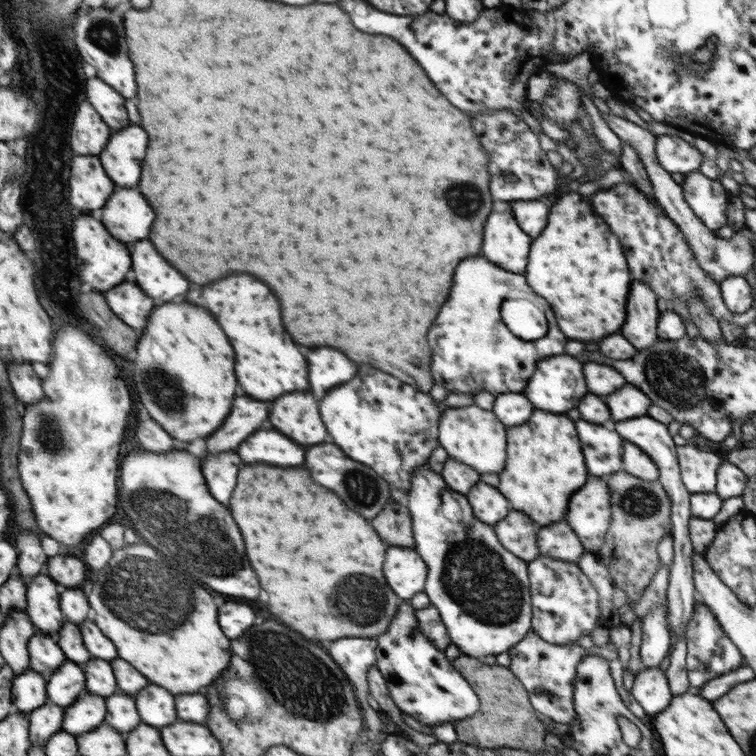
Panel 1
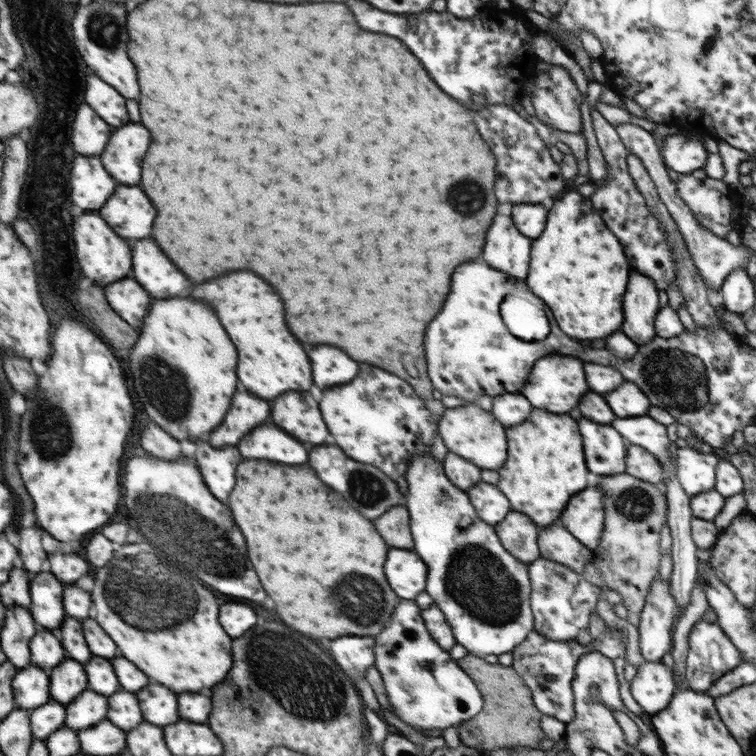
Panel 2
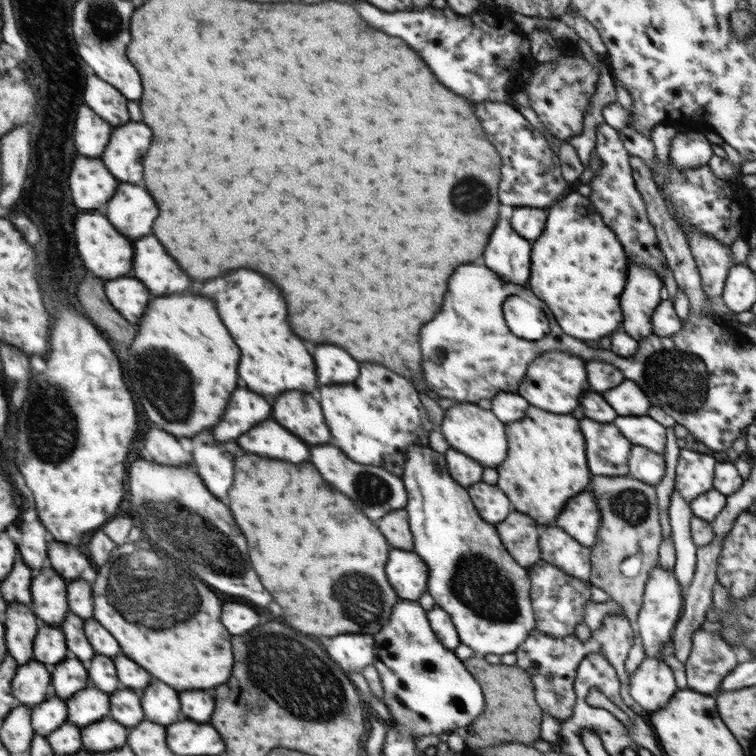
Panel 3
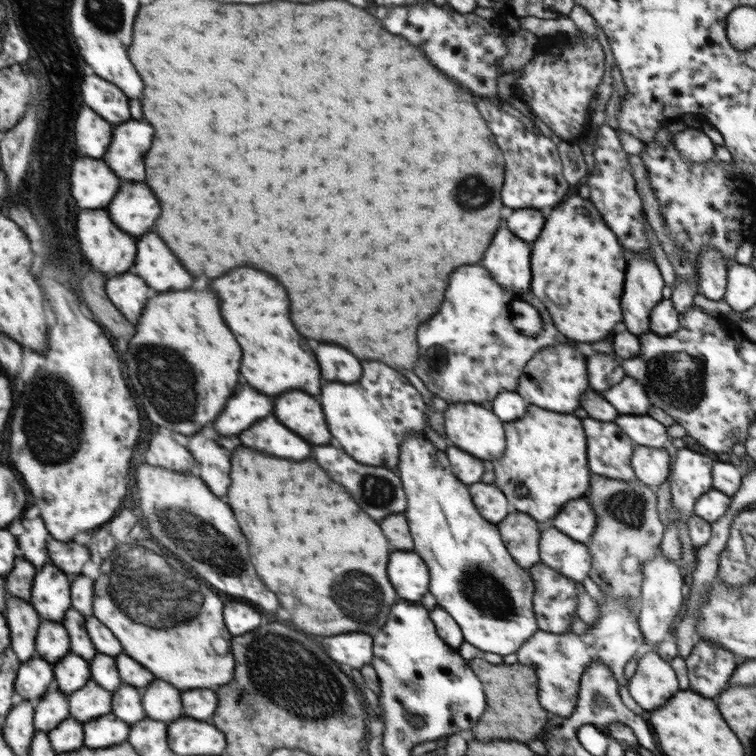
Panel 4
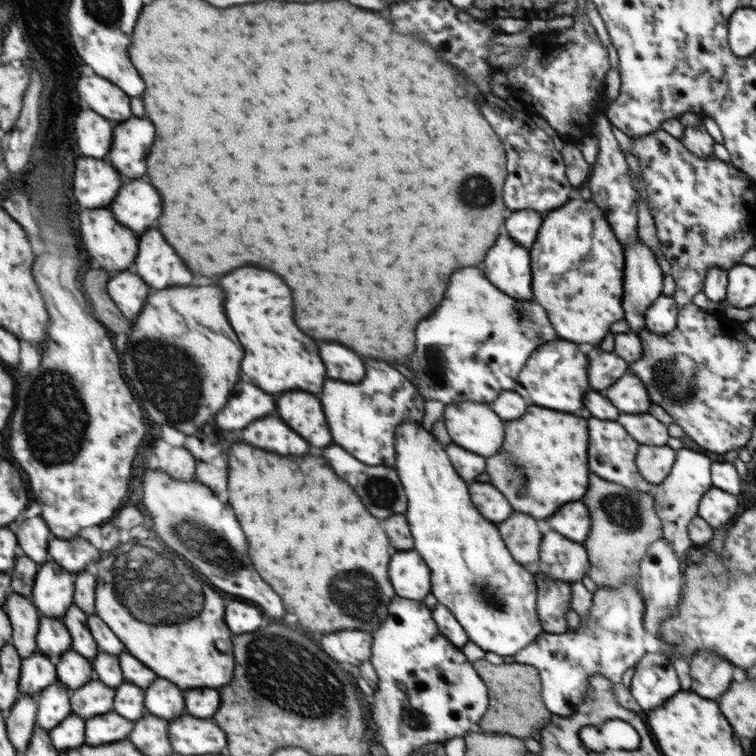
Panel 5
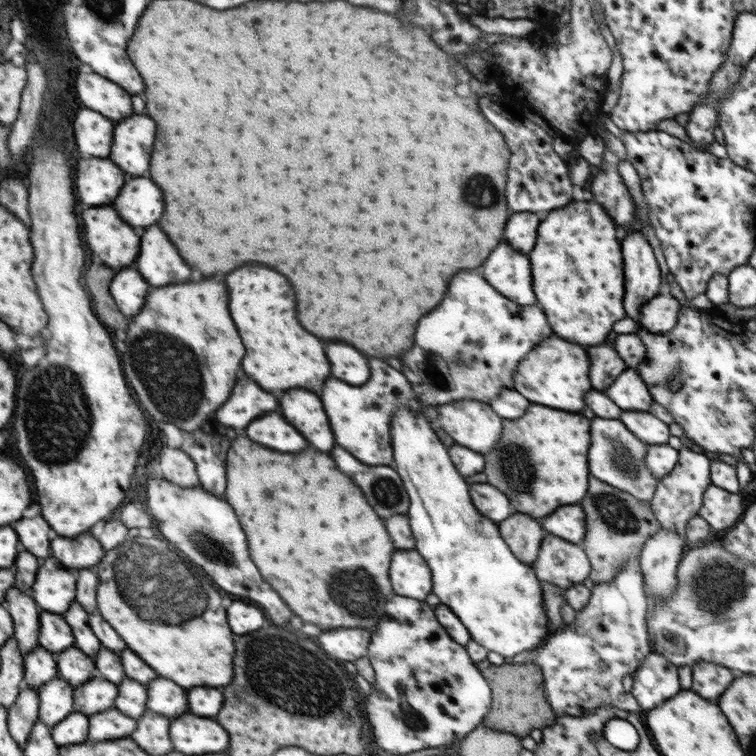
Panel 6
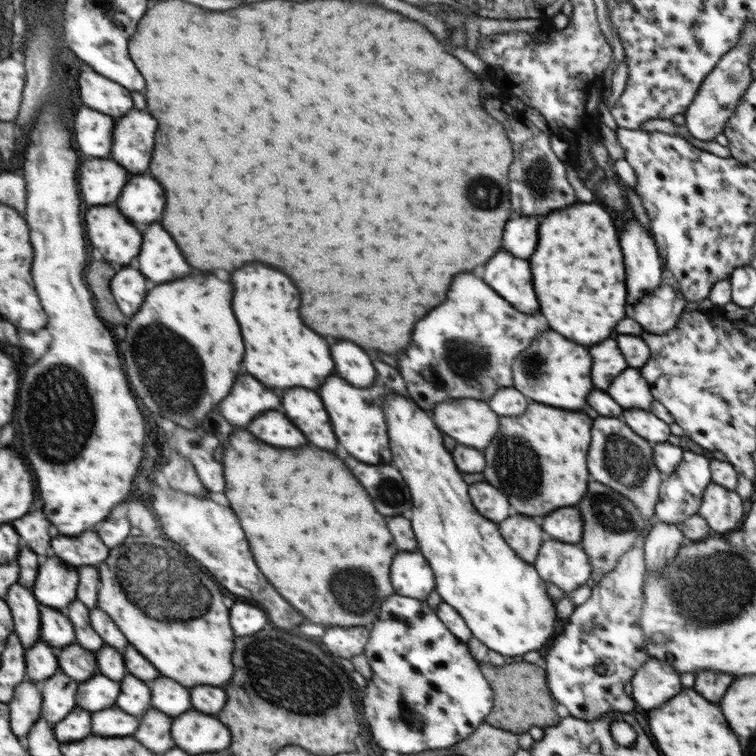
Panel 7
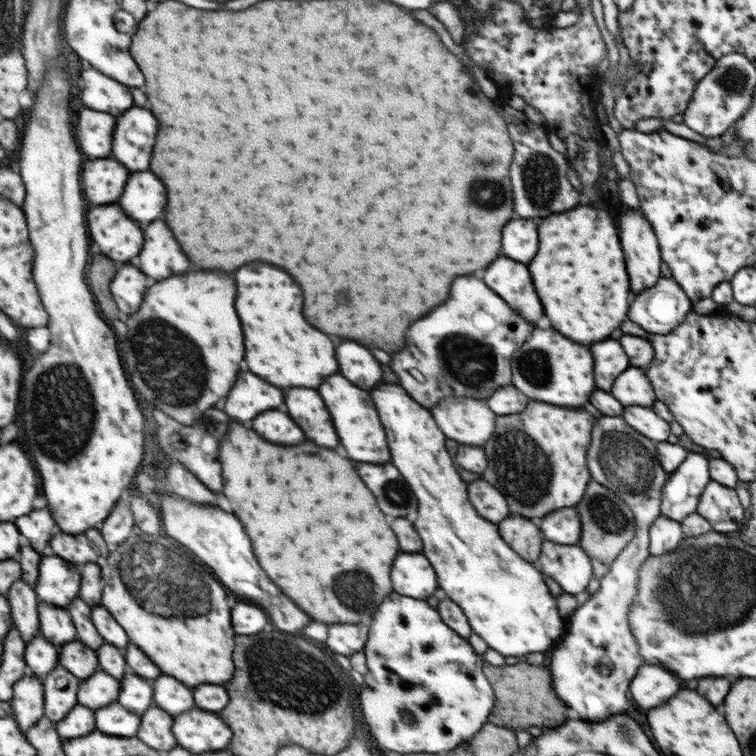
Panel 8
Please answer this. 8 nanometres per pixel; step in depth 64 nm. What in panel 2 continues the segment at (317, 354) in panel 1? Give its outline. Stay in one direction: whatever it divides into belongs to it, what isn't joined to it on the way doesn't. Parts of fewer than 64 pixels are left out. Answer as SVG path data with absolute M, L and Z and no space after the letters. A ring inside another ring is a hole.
M316 346L312 352L308 352L308 356L312 356L312 376L316 376L316 386L320 390L336 386L336 384L346 384L358 374L358 364L334 346Z

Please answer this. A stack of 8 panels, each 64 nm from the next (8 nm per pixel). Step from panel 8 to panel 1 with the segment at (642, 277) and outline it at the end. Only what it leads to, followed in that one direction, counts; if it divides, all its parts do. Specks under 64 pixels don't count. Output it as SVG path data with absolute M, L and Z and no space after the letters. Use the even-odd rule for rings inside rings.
M636 282L636 292L632 292L632 304L628 304L628 324L624 324L622 336L634 344L636 350L644 350L658 340L656 334L658 308L656 294L648 284Z

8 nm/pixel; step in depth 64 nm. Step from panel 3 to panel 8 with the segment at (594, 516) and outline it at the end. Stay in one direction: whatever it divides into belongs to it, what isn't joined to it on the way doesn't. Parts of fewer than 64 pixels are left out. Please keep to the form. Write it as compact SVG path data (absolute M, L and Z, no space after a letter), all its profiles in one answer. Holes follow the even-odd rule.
M576 508L552 512L540 522L544 528L544 540L560 544L578 545L582 541L583 525Z

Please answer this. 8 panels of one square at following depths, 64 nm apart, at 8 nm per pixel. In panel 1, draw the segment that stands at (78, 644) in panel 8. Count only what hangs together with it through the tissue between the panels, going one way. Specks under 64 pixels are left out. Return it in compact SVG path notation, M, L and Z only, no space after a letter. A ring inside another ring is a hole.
M72 660L66 661L63 668L49 681L48 693L50 702L64 709L74 706L87 691L87 675L84 666Z

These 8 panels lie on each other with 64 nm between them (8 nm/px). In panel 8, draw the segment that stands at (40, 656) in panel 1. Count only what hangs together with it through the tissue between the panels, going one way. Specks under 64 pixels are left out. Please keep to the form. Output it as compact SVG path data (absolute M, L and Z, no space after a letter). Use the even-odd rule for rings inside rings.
M39 604L43 634L54 644L62 647L65 644L79 640L79 630L68 608L48 604Z

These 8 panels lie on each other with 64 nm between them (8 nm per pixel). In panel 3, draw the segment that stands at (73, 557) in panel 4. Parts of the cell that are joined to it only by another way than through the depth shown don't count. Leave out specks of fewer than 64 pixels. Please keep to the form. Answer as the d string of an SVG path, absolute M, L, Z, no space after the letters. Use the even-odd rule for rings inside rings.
M54 542L50 546L50 556L54 562L54 568L58 568L60 574L69 582L78 580L92 564L92 558L86 556L78 546Z

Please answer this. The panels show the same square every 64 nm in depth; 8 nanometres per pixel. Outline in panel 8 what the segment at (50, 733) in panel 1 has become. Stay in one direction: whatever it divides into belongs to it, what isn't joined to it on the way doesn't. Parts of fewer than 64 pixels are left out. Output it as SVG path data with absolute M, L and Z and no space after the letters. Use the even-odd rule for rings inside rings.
M60 664L52 675L44 678L46 714L54 722L67 718L79 705L82 680Z

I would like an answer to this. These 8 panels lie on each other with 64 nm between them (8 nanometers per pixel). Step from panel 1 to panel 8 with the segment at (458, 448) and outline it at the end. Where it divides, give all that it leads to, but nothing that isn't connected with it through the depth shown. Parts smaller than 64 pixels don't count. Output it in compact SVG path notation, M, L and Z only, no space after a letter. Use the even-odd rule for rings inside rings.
M449 397L432 408L436 424L460 445L484 446L495 434L498 414L486 400Z

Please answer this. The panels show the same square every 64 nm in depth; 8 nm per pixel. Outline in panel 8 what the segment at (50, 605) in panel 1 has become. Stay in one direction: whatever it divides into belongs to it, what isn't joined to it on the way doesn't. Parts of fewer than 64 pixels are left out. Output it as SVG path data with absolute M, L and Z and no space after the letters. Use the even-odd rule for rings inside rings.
M60 556L44 560L36 584L36 590L42 601L69 608L81 596L82 587L82 574L76 564Z

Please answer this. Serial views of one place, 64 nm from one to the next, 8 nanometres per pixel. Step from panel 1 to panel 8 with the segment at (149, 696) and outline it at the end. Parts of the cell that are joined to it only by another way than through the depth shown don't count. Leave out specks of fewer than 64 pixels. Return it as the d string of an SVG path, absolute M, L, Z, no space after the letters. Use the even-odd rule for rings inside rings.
M158 676L152 684L154 690L153 702L172 714L182 714L194 706L192 690L182 686L172 676Z

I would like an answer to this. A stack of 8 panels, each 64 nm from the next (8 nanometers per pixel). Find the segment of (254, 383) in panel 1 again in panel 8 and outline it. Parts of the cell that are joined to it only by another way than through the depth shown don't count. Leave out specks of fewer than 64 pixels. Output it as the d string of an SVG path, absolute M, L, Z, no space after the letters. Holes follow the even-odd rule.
M252 262L238 268L234 280L238 286L236 312L240 316L246 344L244 360L248 362L250 372L284 388L318 388L322 378L338 370L332 340L304 320L302 292L286 272L264 262Z

